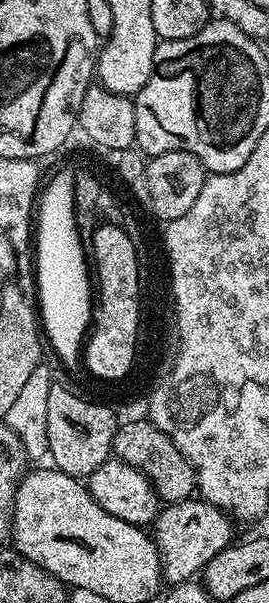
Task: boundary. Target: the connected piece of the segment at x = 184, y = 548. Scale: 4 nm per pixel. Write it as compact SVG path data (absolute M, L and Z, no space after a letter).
M199 498L161 507L154 521L154 539L160 552L163 579L169 585L181 584L203 573L210 560L233 543L232 527L234 521L229 513Z

